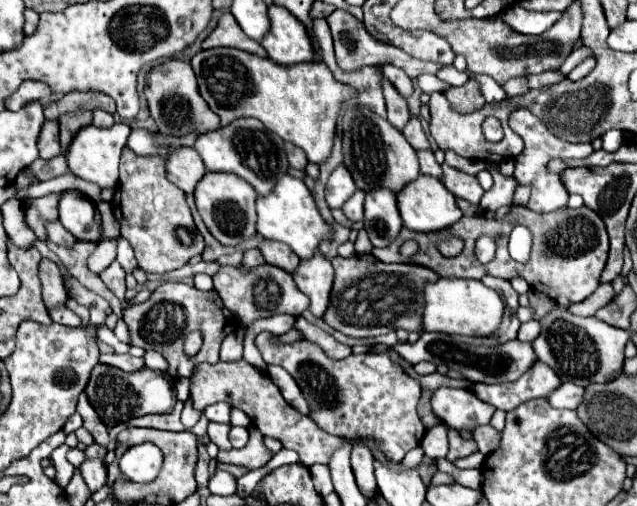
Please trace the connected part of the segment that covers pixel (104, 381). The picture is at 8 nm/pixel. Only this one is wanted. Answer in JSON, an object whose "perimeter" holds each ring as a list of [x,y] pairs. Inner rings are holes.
{"perimeter":[[[98,363],[92,369],[90,381],[84,389],[88,395],[90,405],[96,409],[98,417],[106,423],[106,427],[114,427],[116,423],[124,423],[132,417],[148,415],[148,413],[168,413],[174,409],[176,403],[176,391],[172,383],[160,373],[152,369],[142,369],[136,373],[124,373],[118,367],[112,365],[102,365]]]}

